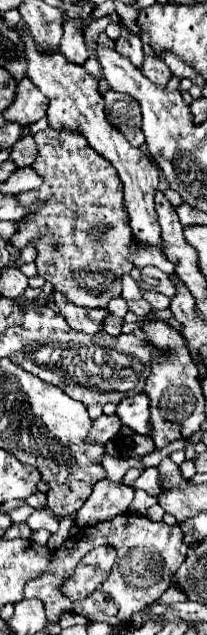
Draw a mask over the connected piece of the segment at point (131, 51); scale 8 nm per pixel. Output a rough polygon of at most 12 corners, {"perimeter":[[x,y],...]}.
{"perimeter":[[121,29],[117,53],[141,69],[145,53],[137,35]]}

